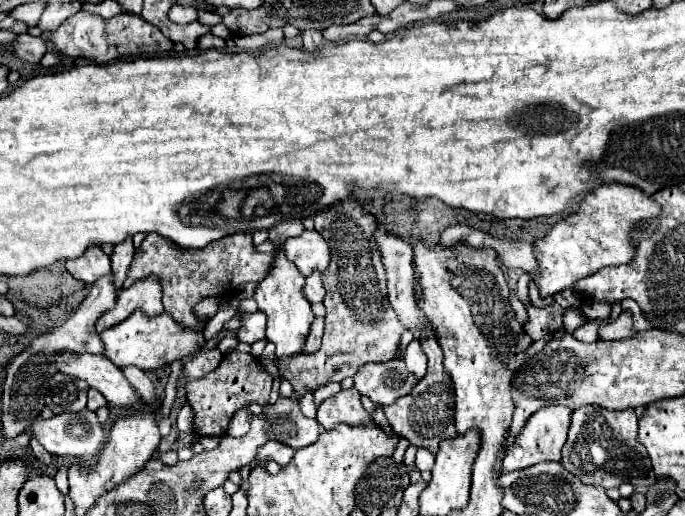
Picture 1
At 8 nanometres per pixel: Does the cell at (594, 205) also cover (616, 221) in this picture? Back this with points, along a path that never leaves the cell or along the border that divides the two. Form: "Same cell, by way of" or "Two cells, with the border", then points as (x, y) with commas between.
Same cell, by way of (605, 213)

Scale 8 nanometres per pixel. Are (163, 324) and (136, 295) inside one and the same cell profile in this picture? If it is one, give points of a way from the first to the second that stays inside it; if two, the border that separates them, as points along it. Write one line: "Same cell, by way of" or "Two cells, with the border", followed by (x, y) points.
Two cells, with the border (100, 333), (120, 324), (129, 316), (132, 316), (136, 309), (141, 309), (149, 316), (158, 316), (164, 311)

